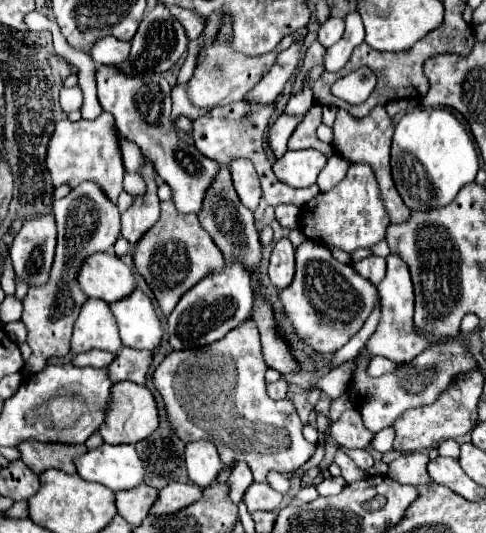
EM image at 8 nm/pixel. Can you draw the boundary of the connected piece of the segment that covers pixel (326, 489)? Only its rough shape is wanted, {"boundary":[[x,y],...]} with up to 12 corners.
{"boundary":[[326,478],[316,490],[320,496],[338,494],[346,480]]}

